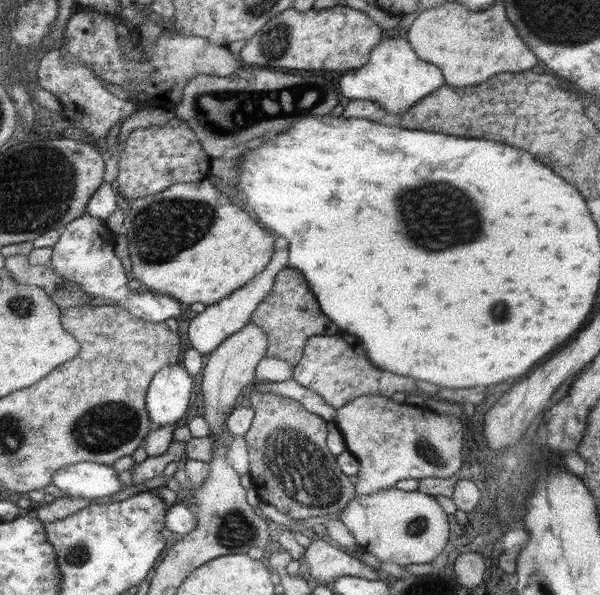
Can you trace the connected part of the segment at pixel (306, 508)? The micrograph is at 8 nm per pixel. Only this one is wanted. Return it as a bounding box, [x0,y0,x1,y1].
[244,391,357,520]

